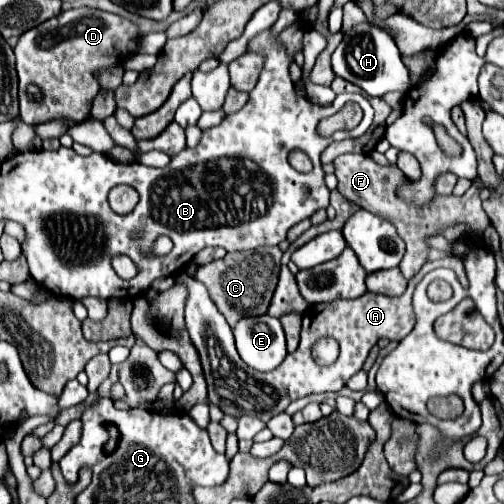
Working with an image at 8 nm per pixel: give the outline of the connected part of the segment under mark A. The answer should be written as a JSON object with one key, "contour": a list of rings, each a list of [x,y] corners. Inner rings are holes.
{"contour":[[[447,256],[443,260],[427,262],[419,270],[419,274],[415,274],[415,278],[409,280],[405,294],[401,294],[397,298],[365,292],[361,298],[355,298],[355,300],[335,300],[331,304],[317,304],[317,306],[307,308],[303,312],[303,330],[301,330],[301,342],[299,342],[297,350],[287,354],[285,360],[273,372],[265,372],[265,374],[251,370],[239,358],[239,354],[235,350],[235,340],[231,334],[231,326],[225,322],[223,314],[217,310],[217,306],[209,298],[207,288],[199,280],[187,276],[185,272],[175,274],[175,282],[183,284],[187,288],[185,324],[187,324],[189,338],[201,358],[201,366],[203,366],[205,380],[209,386],[209,402],[219,406],[223,414],[229,414],[233,418],[241,418],[245,414],[255,414],[257,418],[267,422],[275,414],[285,412],[285,408],[297,398],[303,398],[309,394],[321,394],[321,392],[339,392],[347,384],[347,380],[363,368],[363,362],[365,362],[369,350],[377,344],[379,338],[389,338],[389,340],[399,342],[413,330],[415,314],[413,314],[413,306],[411,306],[411,296],[413,296],[415,284],[429,270],[439,268],[439,266],[455,270],[455,274],[463,276],[467,282],[463,260]],[[325,336],[335,338],[341,346],[339,358],[327,368],[317,366],[311,358],[313,342],[319,338],[325,338]]]}

